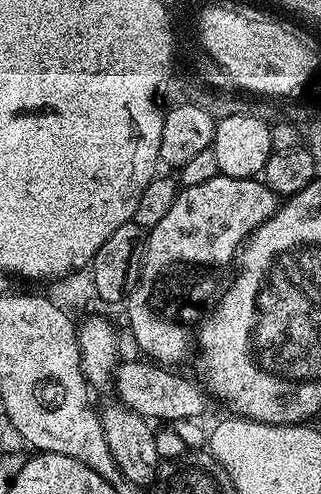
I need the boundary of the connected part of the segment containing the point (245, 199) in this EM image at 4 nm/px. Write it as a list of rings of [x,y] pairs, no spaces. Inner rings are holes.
[[[216,174],[211,180],[206,180],[204,184],[195,184],[194,186],[186,186],[178,189],[175,196],[175,204],[171,204],[171,208],[163,216],[163,220],[159,220],[159,224],[155,224],[149,231],[145,240],[145,259],[141,265],[141,281],[138,282],[127,299],[127,307],[129,306],[129,330],[133,333],[133,338],[137,341],[137,346],[142,350],[146,359],[152,360],[158,364],[177,364],[173,362],[181,362],[189,353],[195,350],[195,327],[202,321],[201,305],[204,302],[212,303],[218,297],[217,281],[220,280],[220,270],[225,270],[229,265],[234,265],[235,259],[238,257],[239,251],[249,237],[255,233],[261,225],[270,218],[279,207],[279,196],[271,188],[267,188],[264,181],[257,178],[232,178],[226,174]]]

